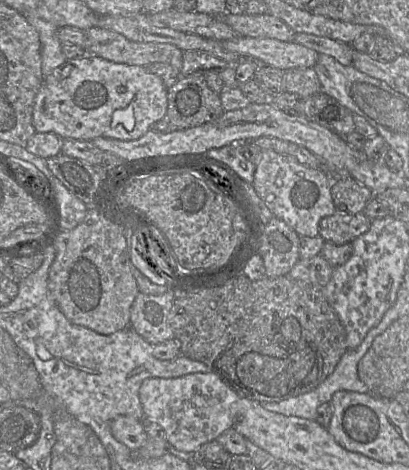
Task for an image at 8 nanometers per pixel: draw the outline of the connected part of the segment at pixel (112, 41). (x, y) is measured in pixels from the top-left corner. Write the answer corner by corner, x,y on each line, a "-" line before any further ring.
99,27
85,30
85,50
115,63
147,66
166,63
181,70
183,51
169,43
135,42
120,33

